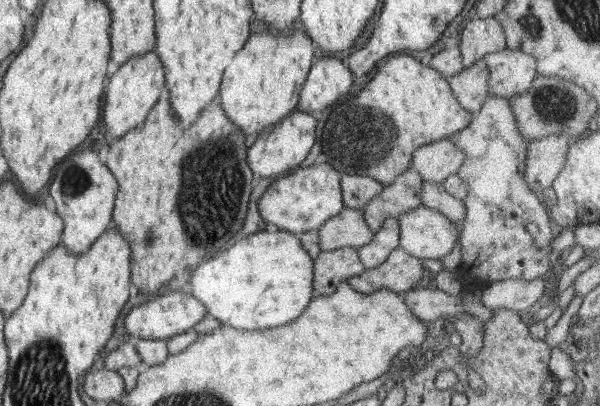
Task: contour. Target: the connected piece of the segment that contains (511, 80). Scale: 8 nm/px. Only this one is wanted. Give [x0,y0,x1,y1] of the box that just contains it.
[484,48,538,99]

